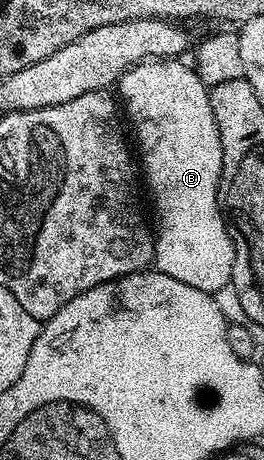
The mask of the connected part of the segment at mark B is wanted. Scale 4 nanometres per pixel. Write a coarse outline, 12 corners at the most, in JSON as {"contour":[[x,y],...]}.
{"contour":[[196,68],[121,76],[157,212],[156,272],[215,295],[233,236]]}

